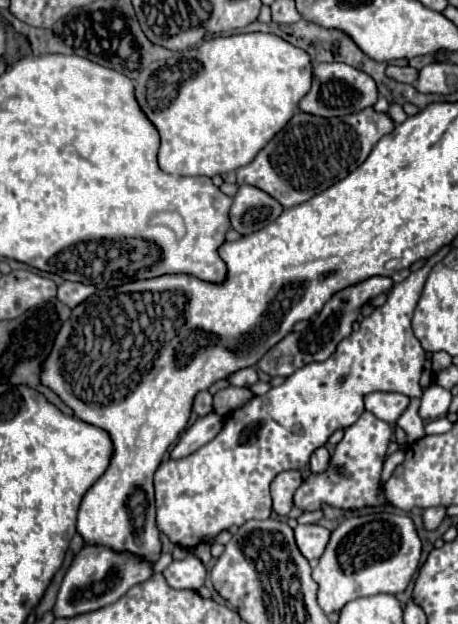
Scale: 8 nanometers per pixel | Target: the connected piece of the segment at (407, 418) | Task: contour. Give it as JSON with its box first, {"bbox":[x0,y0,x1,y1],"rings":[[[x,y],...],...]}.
{"bbox":[398,399,424,445],"rings":[[[412,399],[410,407],[404,411],[404,415],[398,419],[398,425],[406,431],[406,437],[408,437],[408,445],[416,443],[418,439],[424,437],[424,423],[418,415],[418,405],[420,405],[420,399]]]}

